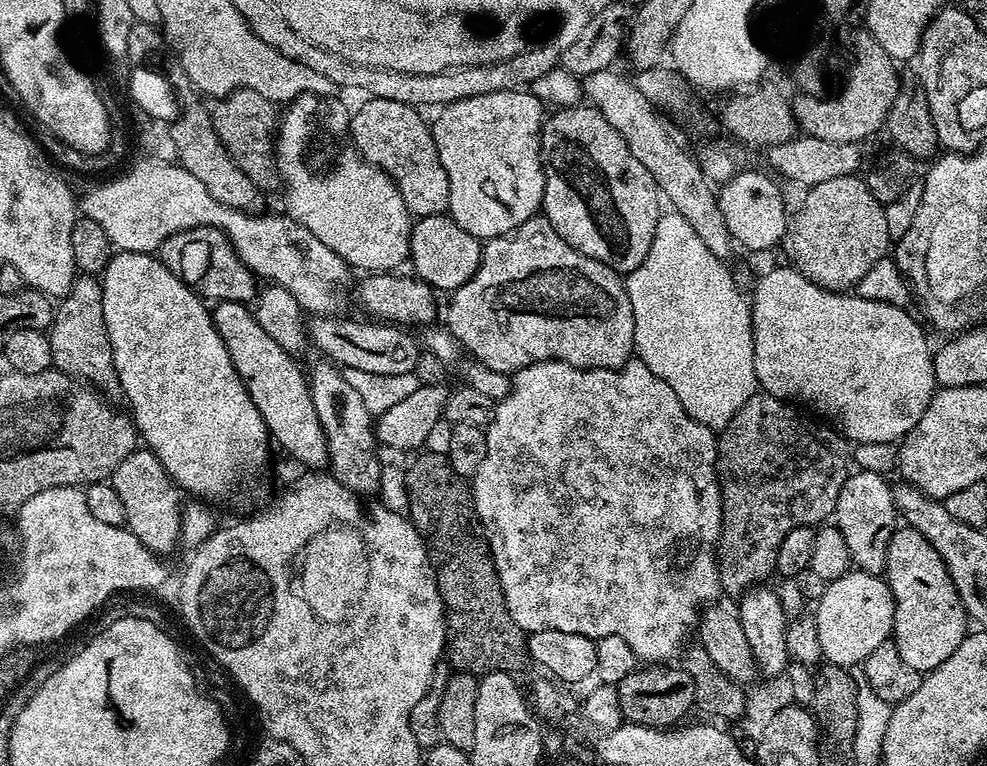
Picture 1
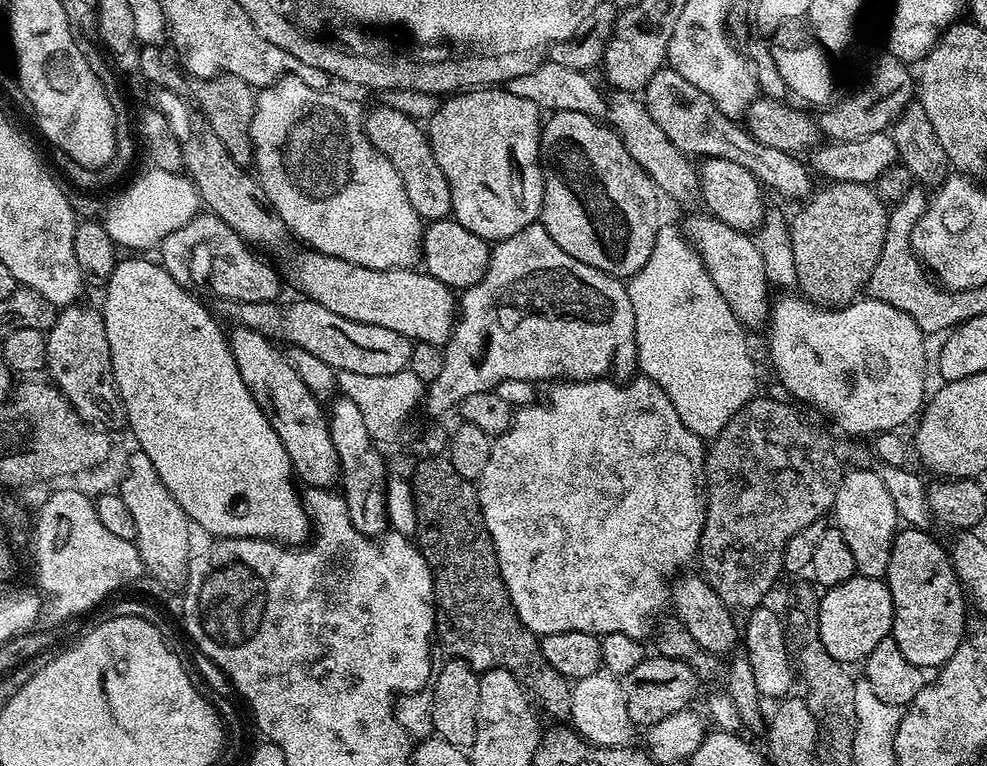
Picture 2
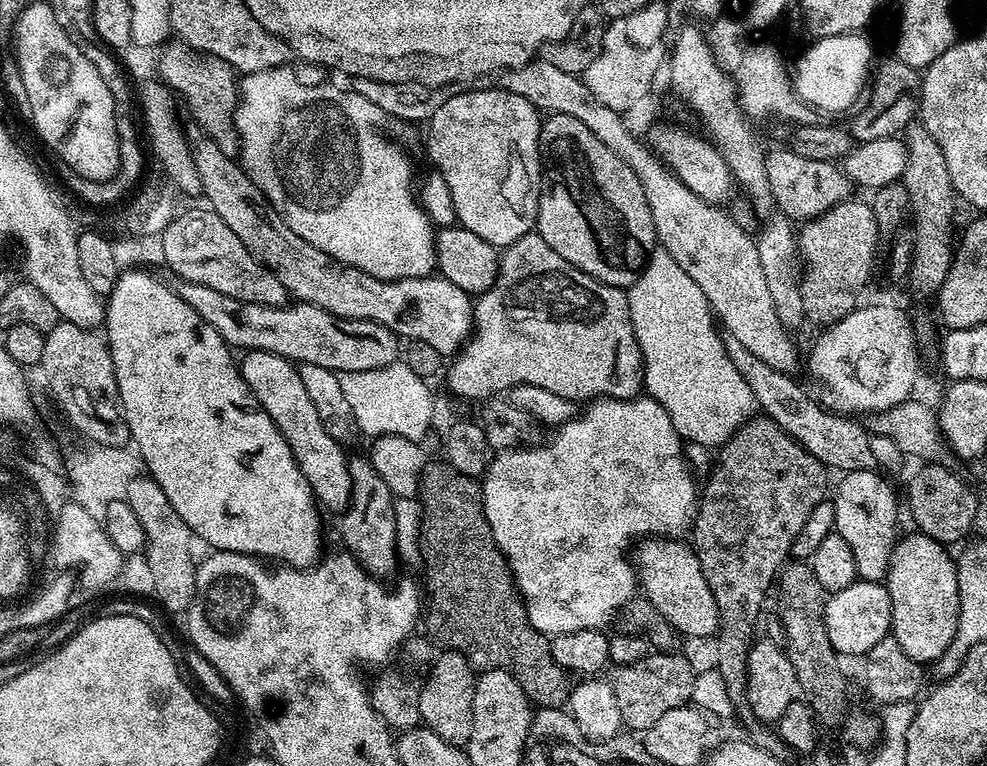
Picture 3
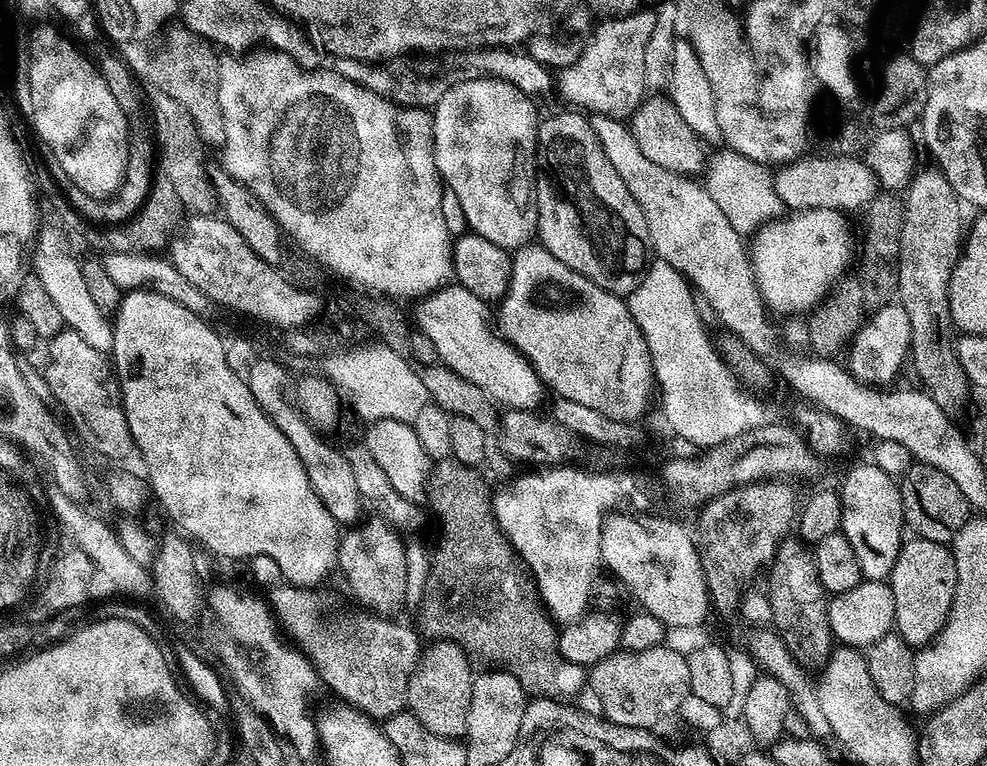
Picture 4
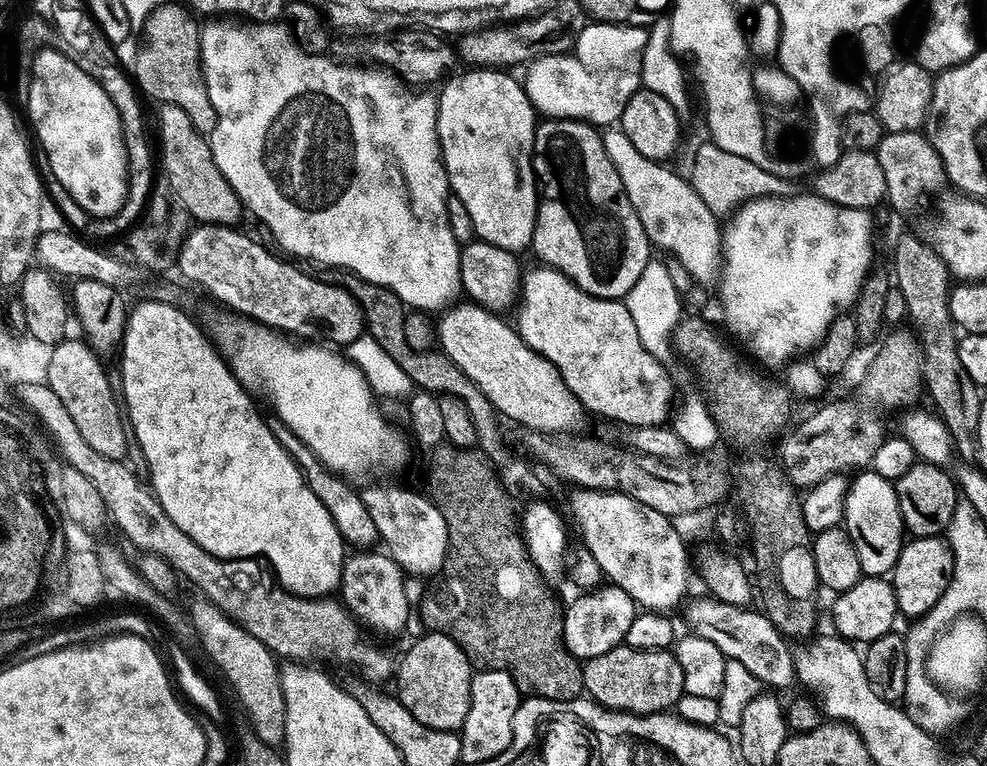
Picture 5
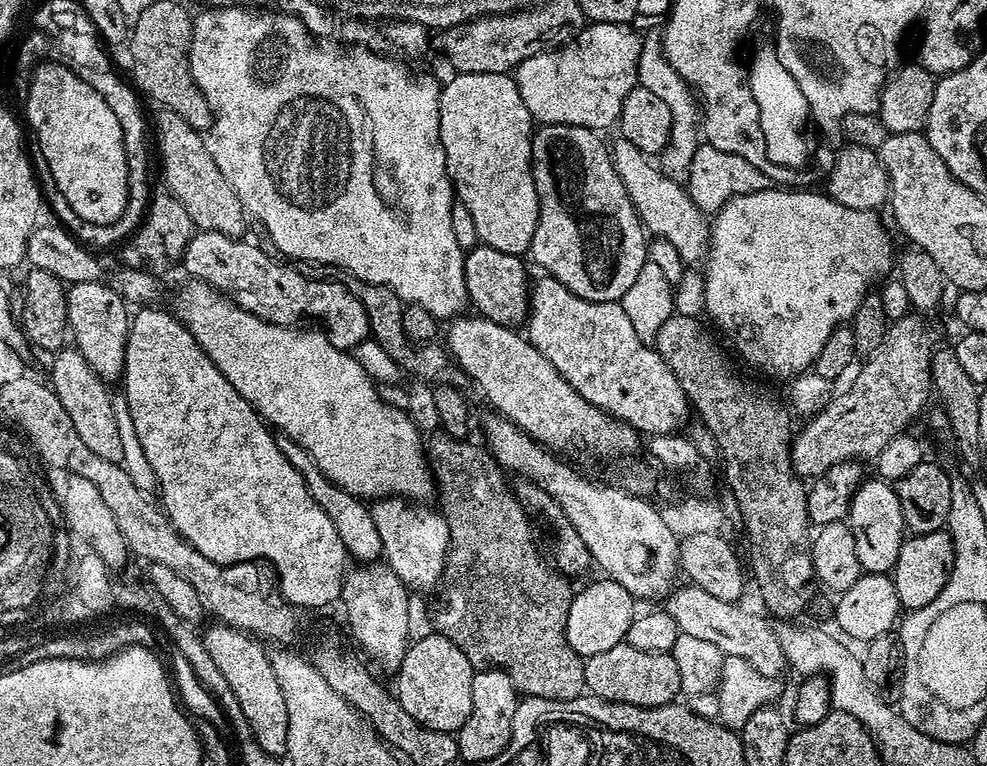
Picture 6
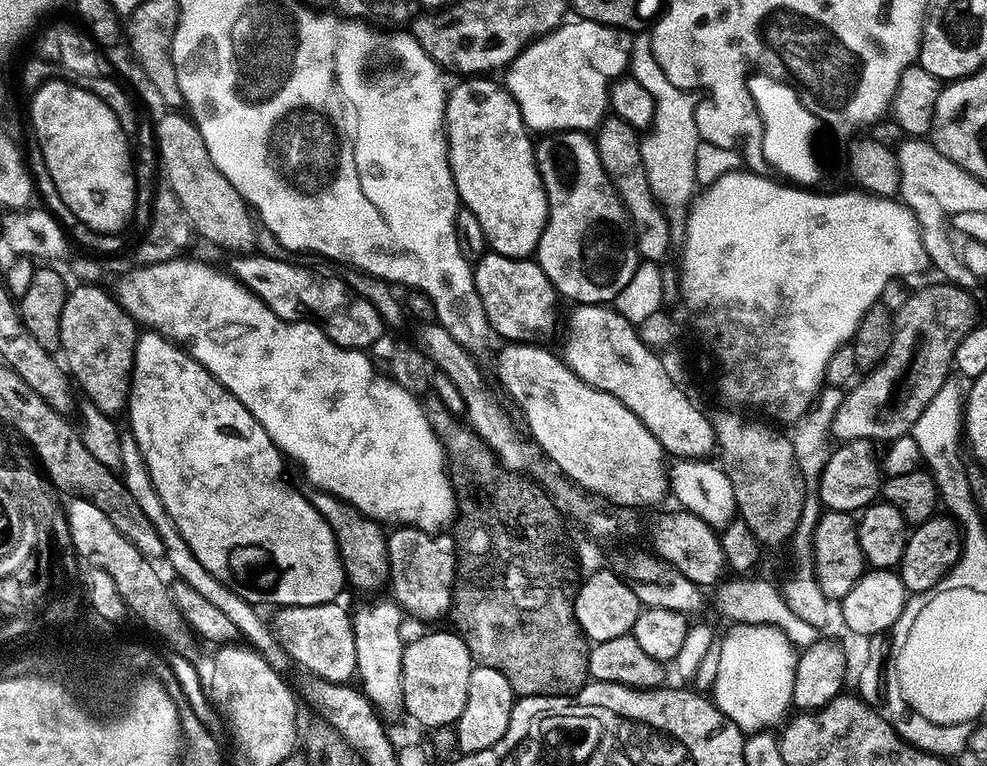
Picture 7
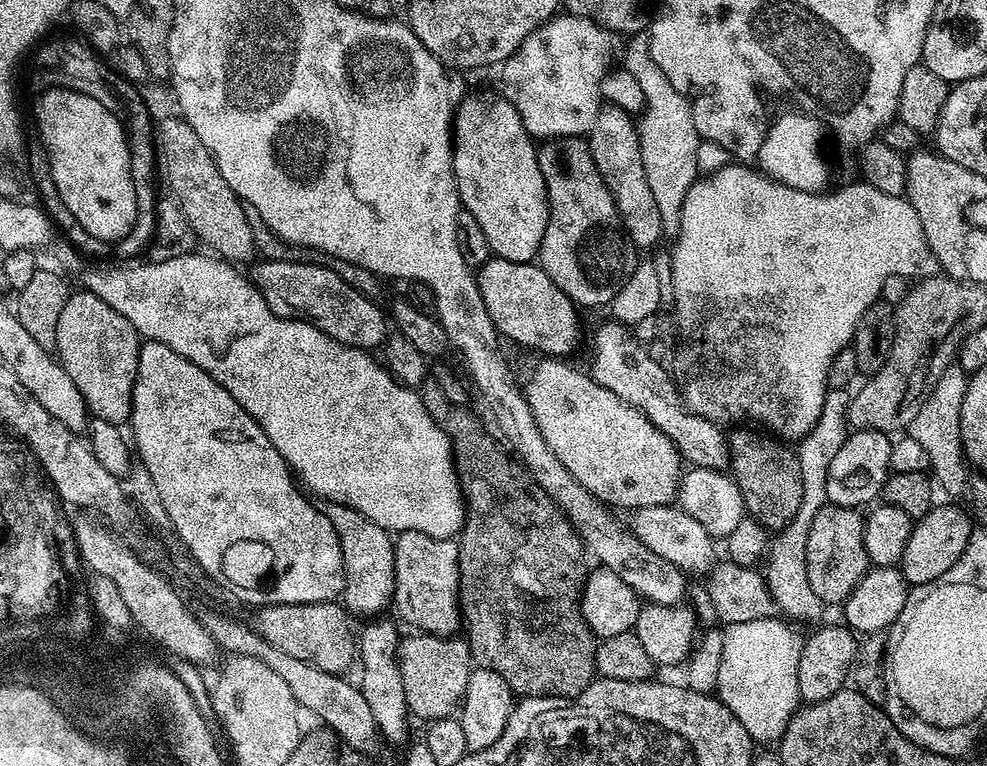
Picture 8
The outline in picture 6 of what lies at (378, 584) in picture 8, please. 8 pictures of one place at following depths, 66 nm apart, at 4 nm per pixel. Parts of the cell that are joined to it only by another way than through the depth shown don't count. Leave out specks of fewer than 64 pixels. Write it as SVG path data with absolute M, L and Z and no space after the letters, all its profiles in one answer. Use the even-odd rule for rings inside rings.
M280 434L276 436L276 445L278 450L282 450L286 462L290 462L290 466L294 466L294 470L298 470L298 474L303 476L306 490L310 490L310 498L314 498L314 502L318 502L318 506L322 506L322 510L326 510L326 518L330 518L330 522L334 522L334 530L338 530L338 538L342 538L345 553L351 559L353 556L356 562L379 561L383 557L384 547L382 538L378 535L378 526L374 526L371 507L361 497L350 494L346 490L342 490L342 486L330 482L330 478L326 478L326 474L322 474L322 470L318 470L314 458L310 458L310 454L306 454L306 450L302 450L302 446L298 446L298 442Z

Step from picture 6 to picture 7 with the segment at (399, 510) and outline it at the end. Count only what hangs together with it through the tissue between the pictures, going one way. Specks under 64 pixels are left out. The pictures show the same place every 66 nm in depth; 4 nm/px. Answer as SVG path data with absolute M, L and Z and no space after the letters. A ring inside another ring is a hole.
M396 526L387 533L388 579L391 595L405 613L434 620L449 611L456 581L456 541L448 534L433 534L417 528Z

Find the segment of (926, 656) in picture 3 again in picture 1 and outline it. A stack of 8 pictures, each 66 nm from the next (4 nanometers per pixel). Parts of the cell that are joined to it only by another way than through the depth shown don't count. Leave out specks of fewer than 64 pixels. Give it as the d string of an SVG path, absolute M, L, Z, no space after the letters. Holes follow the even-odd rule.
M897 527L890 538L886 579L896 603L892 636L902 659L921 674L946 662L961 646L970 624L946 562L916 529Z

